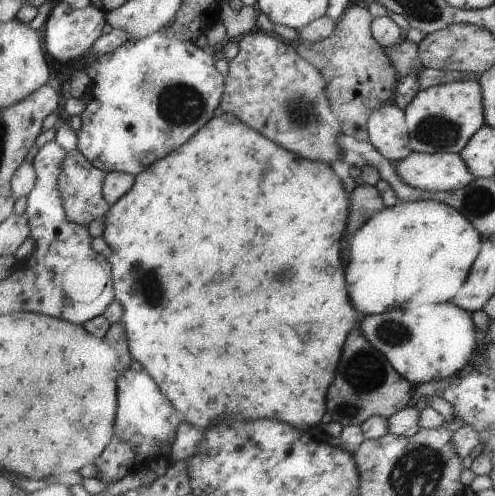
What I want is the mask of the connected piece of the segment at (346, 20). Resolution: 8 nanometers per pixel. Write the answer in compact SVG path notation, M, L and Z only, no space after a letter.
M353 5L336 23L334 33L330 37L316 43L301 41L297 44L299 54L302 54L311 66L322 70L323 76L327 78L327 94L331 108L339 115L343 132L360 140L371 138L368 125L371 114L380 104L393 100L401 76L388 51L375 39L372 32L374 22L375 17L368 8Z

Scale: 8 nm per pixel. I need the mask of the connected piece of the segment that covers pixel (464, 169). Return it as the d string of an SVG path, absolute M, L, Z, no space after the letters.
M414 151L397 163L397 174L405 184L427 192L461 190L477 180L460 153Z

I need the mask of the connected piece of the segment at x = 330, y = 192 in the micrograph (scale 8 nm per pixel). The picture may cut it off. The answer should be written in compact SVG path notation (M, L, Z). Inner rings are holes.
M223 112L215 115L185 145L136 175L135 186L110 208L104 218L106 227L102 236L112 249L109 258L116 299L122 305L121 321L131 340L133 358L149 370L149 374L181 412L183 419L195 429L204 432L227 420L255 418L275 418L289 422L307 436L311 430L322 427L321 418L328 412L329 386L335 382L335 370L343 356L345 340L359 318L359 312L351 304L347 292L345 264L341 260L341 236L345 230L345 220L349 218L349 208L351 194L344 192L342 179L335 174L331 164L312 162L301 155L297 156L270 138L265 138L255 128L247 128L247 123L241 122L234 114Z

